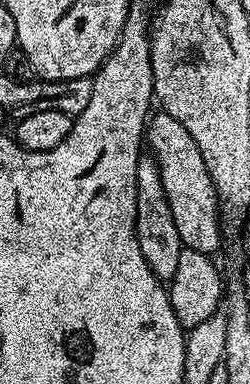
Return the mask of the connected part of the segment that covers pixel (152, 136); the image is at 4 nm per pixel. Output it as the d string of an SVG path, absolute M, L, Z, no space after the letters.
M156 111L148 119L146 145L152 148L149 149L151 156L158 163L162 187L166 187L166 199L170 203L170 211L174 211L174 223L184 248L215 254L215 249L220 245L222 210L220 198L216 196L216 188L210 179L210 171L202 159L202 151L198 151L198 143L190 139L190 131L186 131L186 127L182 127L174 115Z

